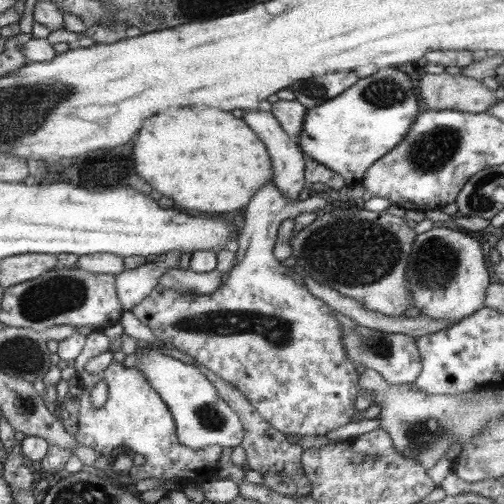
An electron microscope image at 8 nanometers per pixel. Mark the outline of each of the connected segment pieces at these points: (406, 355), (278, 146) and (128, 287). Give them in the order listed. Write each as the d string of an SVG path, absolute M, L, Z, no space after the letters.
M357 325L356 328L349 329L349 333L342 333L341 338L352 362L375 370L393 385L412 385L418 380L423 370L419 345L410 335L384 332Z
M259 109L246 111L246 114L242 116L242 120L263 139L267 149L270 151L271 159L274 163L273 183L283 191L285 197L295 201L298 200L298 195L308 185L306 179L306 158L303 150L299 147L299 143L283 129L282 123L271 112L264 112L264 110Z
M181 252L160 255L155 261L147 262L135 269L124 269L117 274L119 301L123 310L132 311L159 285L159 278L169 268L176 268L181 260Z

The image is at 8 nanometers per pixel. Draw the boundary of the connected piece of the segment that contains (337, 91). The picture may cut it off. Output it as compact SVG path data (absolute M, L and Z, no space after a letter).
M376 65L358 67L353 71L318 75L303 81L296 81L291 89L295 92L295 100L306 109L323 105L332 101L355 85L356 82L374 74Z

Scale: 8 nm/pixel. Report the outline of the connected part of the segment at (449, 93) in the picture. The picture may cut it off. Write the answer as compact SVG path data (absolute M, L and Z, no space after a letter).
M425 73L418 76L418 90L420 98L423 98L426 109L429 110L454 110L467 111L472 114L480 114L490 110L498 102L493 90L488 89L480 79L468 78L464 74L431 74Z

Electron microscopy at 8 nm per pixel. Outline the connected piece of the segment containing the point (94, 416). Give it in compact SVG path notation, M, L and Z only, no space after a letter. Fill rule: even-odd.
M92 331L88 334L85 340L80 356L77 356L71 364L77 370L77 378L82 382L83 393L81 397L81 407L77 415L78 432L75 434L75 439L83 446L92 448L99 452L101 456L108 457L110 452L120 446L127 446L136 454L140 454L146 458L146 464L142 466L132 466L127 475L121 480L136 482L141 479L160 479L160 481L176 481L184 483L198 483L203 478L208 478L215 475L215 470L220 461L223 448L219 445L211 445L201 450L192 450L190 447L183 446L176 438L176 431L174 430L174 415L170 411L170 407L163 401L158 391L154 389L150 382L147 381L146 375L137 367L125 367L119 361L113 360L110 365L97 374L91 374L84 369L84 365L94 358L109 350L110 342L108 337L100 331ZM100 381L104 381L108 387L108 396L106 402L100 407L96 408L93 402L87 399L87 393L90 392Z

